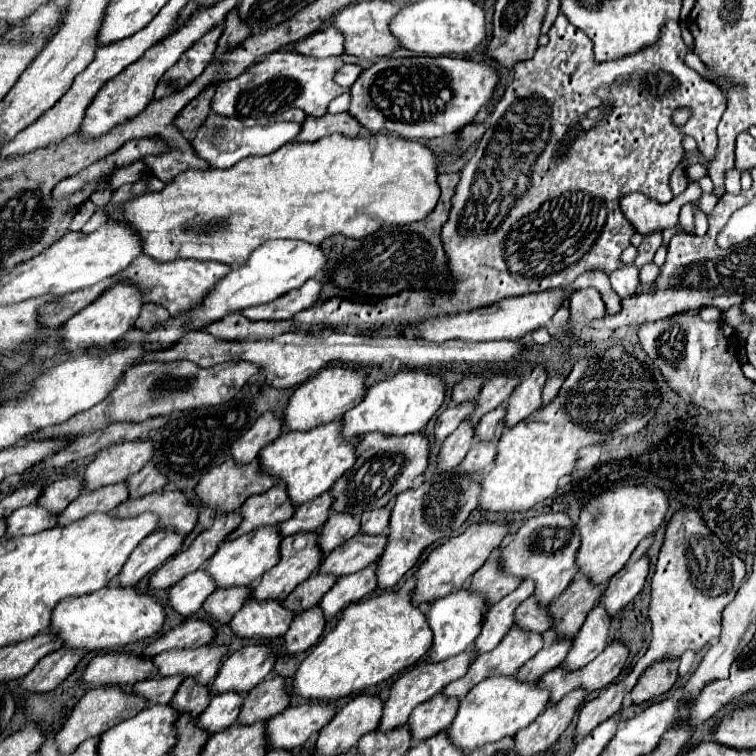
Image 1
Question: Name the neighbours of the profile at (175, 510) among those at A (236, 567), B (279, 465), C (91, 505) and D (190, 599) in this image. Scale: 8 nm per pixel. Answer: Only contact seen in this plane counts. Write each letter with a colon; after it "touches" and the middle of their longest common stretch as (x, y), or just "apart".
A: apart
B: apart
C: touches (119, 505)
D: apart

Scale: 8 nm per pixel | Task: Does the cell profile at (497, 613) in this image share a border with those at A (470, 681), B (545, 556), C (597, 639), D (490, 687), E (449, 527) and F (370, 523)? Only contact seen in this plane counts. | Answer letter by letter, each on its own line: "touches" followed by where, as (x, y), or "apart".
A: touches (498, 643)
B: touches (532, 582)
C: apart
D: apart
E: apart
F: apart

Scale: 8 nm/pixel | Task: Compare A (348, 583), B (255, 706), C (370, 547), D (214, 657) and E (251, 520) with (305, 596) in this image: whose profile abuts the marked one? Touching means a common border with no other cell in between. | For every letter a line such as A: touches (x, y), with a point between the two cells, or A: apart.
A: touches (326, 591)
B: apart
C: touches (327, 574)
D: apart
E: apart

